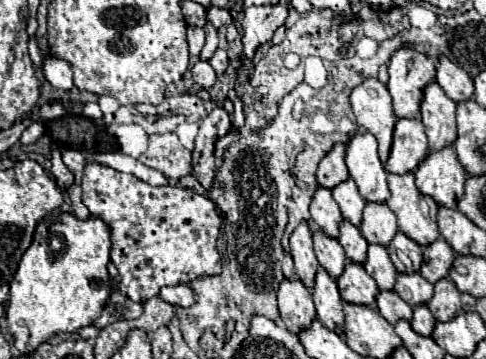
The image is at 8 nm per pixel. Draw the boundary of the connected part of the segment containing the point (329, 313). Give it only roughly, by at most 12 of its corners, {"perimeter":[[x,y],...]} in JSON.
{"perimeter":[[318,268],[312,290],[320,322],[344,338],[336,280]]}

